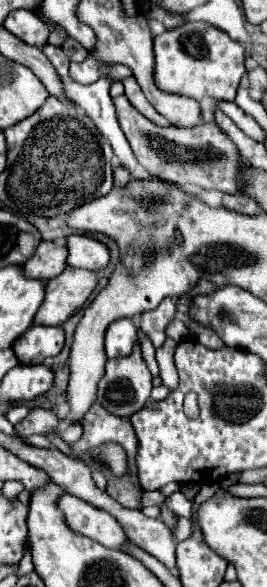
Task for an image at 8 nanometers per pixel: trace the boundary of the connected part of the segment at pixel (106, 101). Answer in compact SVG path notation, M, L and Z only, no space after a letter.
M47 42L47 44L41 46L41 52L47 56L47 60L49 60L49 62L53 64L53 68L57 70L57 76L61 78L61 84L63 84L63 94L65 94L65 98L71 100L77 108L81 108L81 110L95 122L95 126L109 138L111 148L113 148L115 156L119 158L119 164L121 164L125 170L133 172L133 170L137 168L137 160L135 160L135 156L133 156L133 152L131 152L131 148L129 148L129 142L125 140L125 134L121 132L121 128L119 128L119 124L117 124L113 100L111 100L111 96L109 96L109 86L111 86L113 80L97 80L95 84L89 84L89 86L77 84L77 82L69 76L69 70L65 68L65 54L61 52L59 46L53 46L53 44Z

